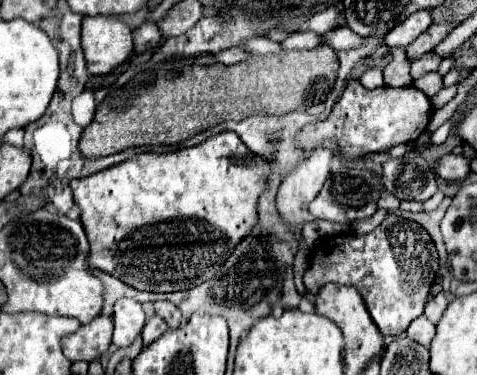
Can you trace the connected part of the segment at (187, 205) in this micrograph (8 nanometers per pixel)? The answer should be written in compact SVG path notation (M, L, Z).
M222 132L198 146L166 154L136 154L130 160L72 180L74 202L80 206L82 226L90 242L90 268L104 270L136 290L176 292L210 280L228 260L236 244L252 232L258 220L258 198L268 190L272 164L248 152L234 132Z

